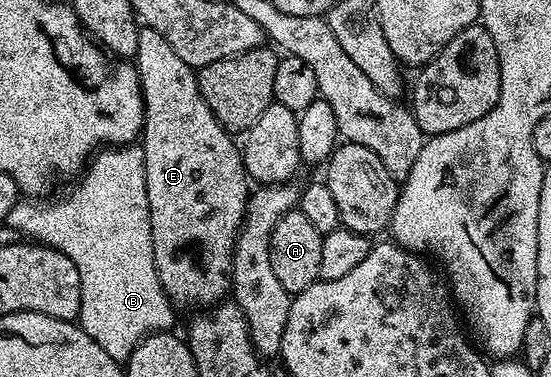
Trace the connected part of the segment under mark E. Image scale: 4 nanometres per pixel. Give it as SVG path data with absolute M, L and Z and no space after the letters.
M141 26L138 33L138 49L134 56L134 66L140 78L140 92L144 98L142 146L144 148L144 172L146 173L146 197L150 213L150 229L154 241L154 265L158 269L158 281L177 308L207 309L221 302L230 291L232 250L236 244L240 227L244 224L244 210L250 194L250 180L244 168L244 156L238 143L232 140L235 138L221 125L218 117L214 117L214 113L210 113L210 105L206 105L206 101L198 89L197 72L190 65L186 65L186 61L182 61L182 57L178 57L178 53L174 53L174 49L170 49L170 45L166 45L166 37L162 37L162 33Z

